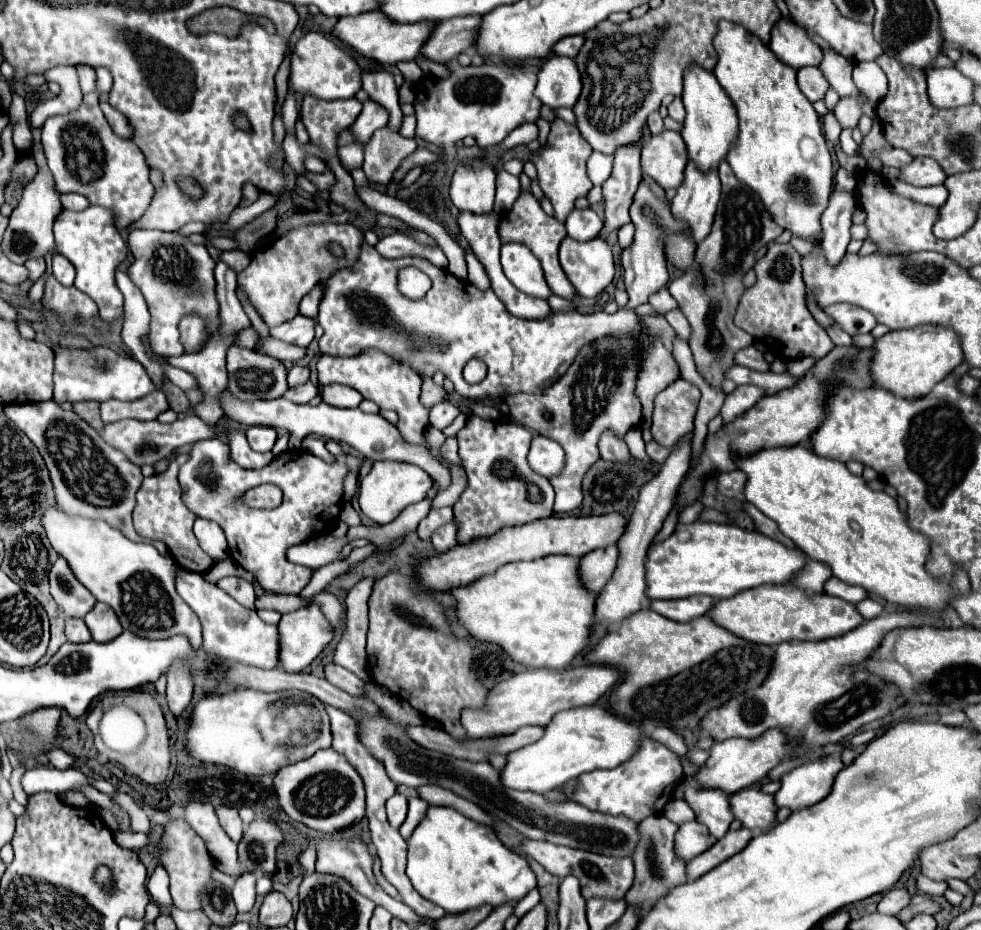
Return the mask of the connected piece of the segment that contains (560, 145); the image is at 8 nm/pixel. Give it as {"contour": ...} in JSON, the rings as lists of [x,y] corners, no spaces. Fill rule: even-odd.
{"contour":[[[553,120],[551,122],[551,132],[547,138],[547,144],[531,154],[531,162],[535,164],[539,172],[539,186],[543,188],[545,196],[551,200],[555,208],[555,218],[559,222],[565,222],[567,214],[573,210],[575,200],[581,196],[587,196],[589,190],[593,188],[593,182],[587,176],[587,158],[593,152],[585,140],[581,140],[581,134],[577,132],[575,124],[567,124],[563,120]]]}

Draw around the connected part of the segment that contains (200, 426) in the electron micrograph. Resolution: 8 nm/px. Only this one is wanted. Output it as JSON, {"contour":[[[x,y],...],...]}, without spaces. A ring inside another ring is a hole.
{"contour":[[[185,416],[183,420],[175,420],[171,424],[161,424],[157,420],[151,422],[141,422],[141,420],[119,420],[113,424],[105,424],[103,430],[99,432],[101,438],[121,450],[133,464],[137,466],[153,466],[155,462],[163,460],[165,456],[171,456],[171,452],[179,446],[185,446],[189,442],[197,442],[197,440],[211,439],[215,436],[215,428],[217,426],[209,426],[205,424],[199,416]]]}

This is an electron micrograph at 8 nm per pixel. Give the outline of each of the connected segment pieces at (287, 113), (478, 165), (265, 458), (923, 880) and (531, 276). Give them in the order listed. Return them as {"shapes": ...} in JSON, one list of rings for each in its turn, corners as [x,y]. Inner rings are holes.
{"shapes":[[[[289,90],[286,100],[282,107],[282,117],[286,131],[293,131],[295,123],[299,117],[299,112],[296,105],[295,94]]],[[[479,158],[463,160],[451,180],[451,202],[461,212],[489,214],[495,202],[495,178],[495,170]]],[[[229,428],[229,430],[225,430],[225,434],[227,434],[227,440],[229,440],[229,456],[241,468],[247,468],[247,470],[265,468],[275,458],[271,452],[267,452],[267,454],[253,452],[251,446],[247,444],[247,440],[245,440],[245,434],[239,432],[239,430]]],[[[919,876],[917,878],[917,888],[929,896],[941,896],[945,890],[947,890],[947,884],[945,882],[937,882],[937,880],[929,880],[927,876]]],[[[501,244],[501,266],[517,290],[543,300],[551,296],[551,290],[543,278],[541,262],[525,244]]]]}

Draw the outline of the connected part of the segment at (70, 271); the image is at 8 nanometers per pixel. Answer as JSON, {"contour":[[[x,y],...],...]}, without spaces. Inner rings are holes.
{"contour":[[[61,254],[53,256],[53,260],[51,260],[51,272],[53,272],[53,276],[55,276],[63,286],[73,286],[75,268],[73,268],[73,264],[71,264],[65,256],[61,256]]]}

